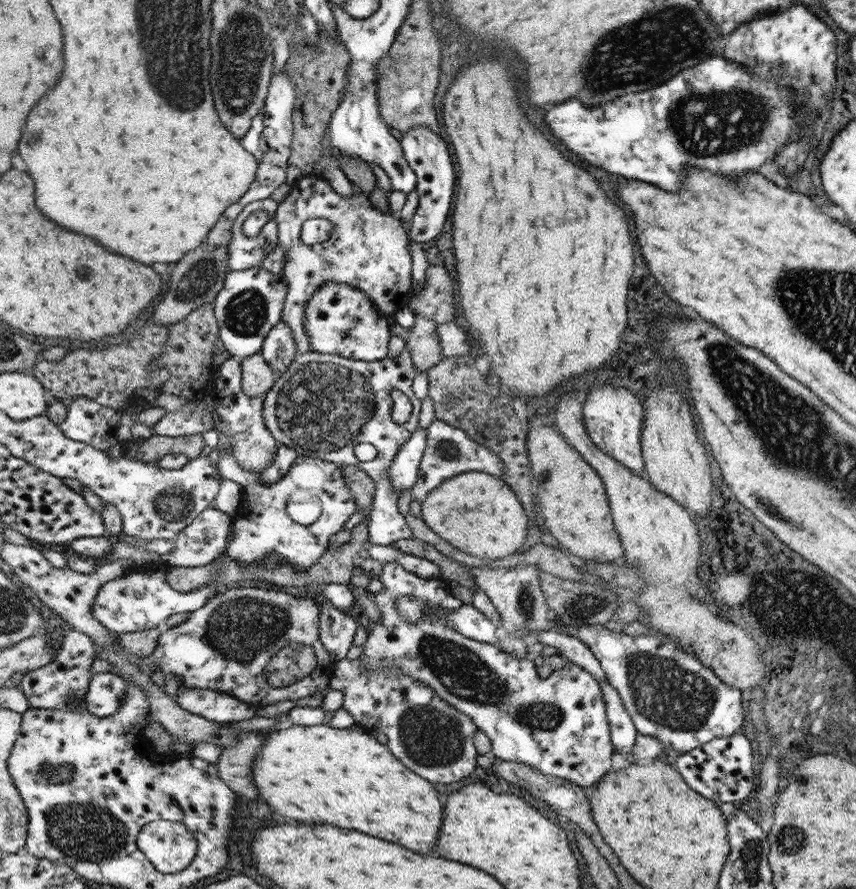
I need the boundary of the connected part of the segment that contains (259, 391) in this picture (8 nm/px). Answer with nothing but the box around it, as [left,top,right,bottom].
[240,353,277,397]

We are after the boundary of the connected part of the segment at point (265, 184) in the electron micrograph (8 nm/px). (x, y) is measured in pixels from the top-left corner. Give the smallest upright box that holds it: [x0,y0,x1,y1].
[206,68,297,247]

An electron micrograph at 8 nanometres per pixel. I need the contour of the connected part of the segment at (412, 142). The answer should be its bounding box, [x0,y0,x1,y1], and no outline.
[400,127,454,243]

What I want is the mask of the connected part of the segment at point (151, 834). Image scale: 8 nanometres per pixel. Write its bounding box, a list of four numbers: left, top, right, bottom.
[137,820,197,873]

